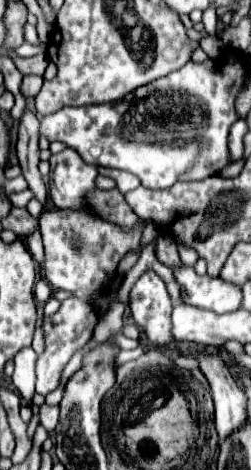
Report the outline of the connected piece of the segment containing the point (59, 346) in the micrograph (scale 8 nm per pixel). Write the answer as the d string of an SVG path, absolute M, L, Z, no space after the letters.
M68 297L66 301L62 301L58 313L54 313L52 317L44 317L42 325L44 325L44 339L46 339L46 351L38 357L36 363L36 393L40 395L48 395L50 391L54 391L58 387L60 381L60 373L62 367L68 363L68 359L88 343L88 339L92 337L92 331L98 323L98 313L92 305L82 303L76 297Z

